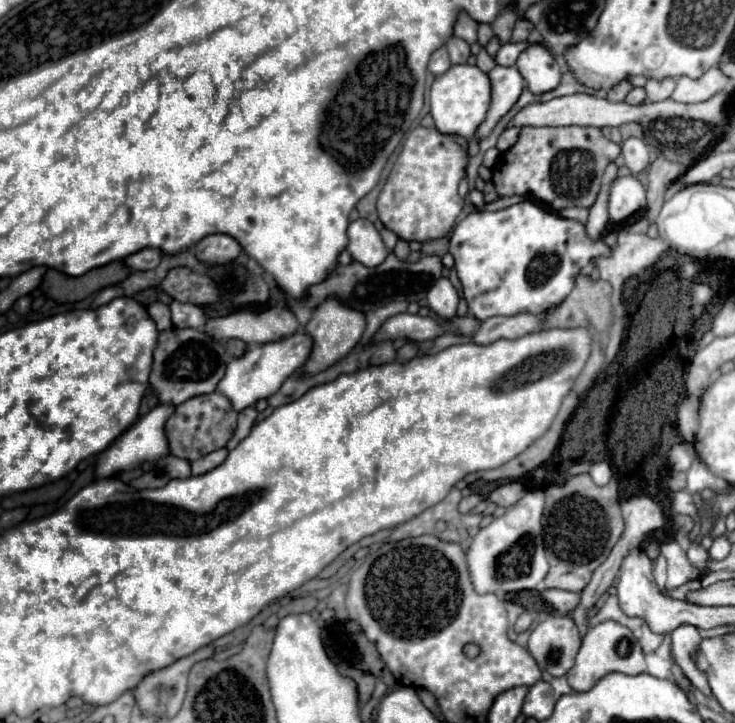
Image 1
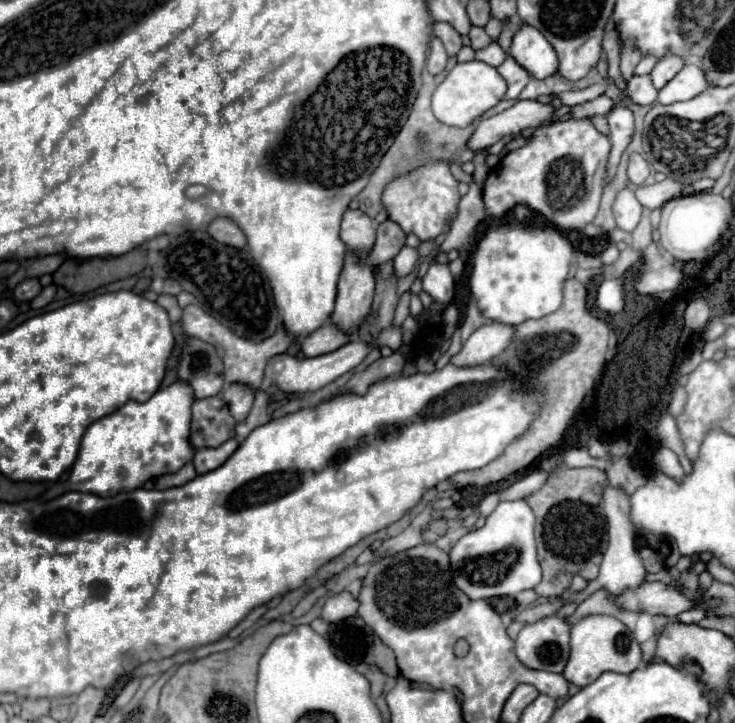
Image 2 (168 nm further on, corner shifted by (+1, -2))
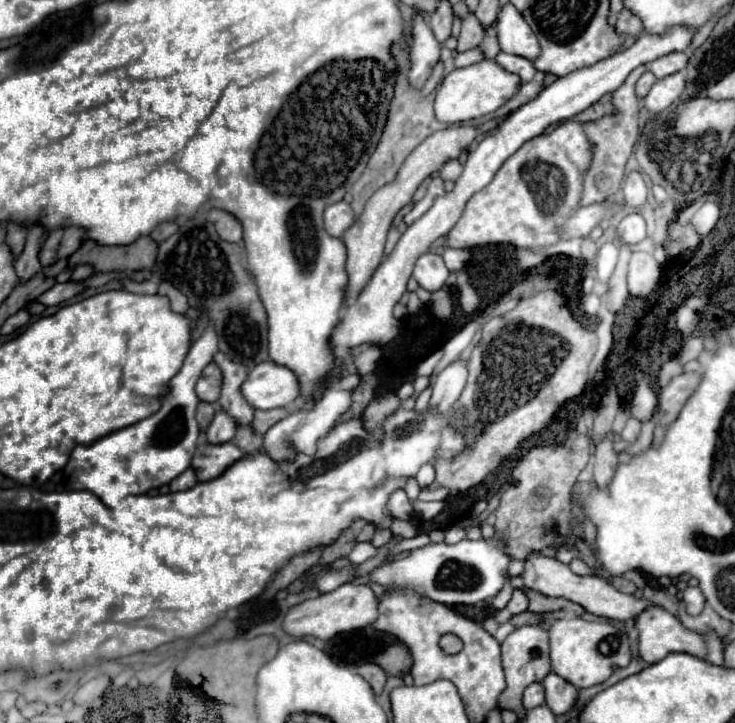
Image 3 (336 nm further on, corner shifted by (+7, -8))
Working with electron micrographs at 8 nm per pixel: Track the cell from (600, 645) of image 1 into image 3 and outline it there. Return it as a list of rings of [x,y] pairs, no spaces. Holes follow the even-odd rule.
[[[580,616],[556,620],[550,626],[550,660],[552,670],[576,688],[590,688],[608,680],[614,668],[626,668],[632,660],[628,636],[610,622],[588,622]],[[630,654],[630,658],[628,658]]]

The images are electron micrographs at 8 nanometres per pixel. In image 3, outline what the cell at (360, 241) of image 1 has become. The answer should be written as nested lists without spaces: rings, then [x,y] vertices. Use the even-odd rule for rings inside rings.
[[[338,202],[336,206],[328,206],[324,212],[324,228],[330,236],[340,238],[354,222],[354,212],[348,202]]]

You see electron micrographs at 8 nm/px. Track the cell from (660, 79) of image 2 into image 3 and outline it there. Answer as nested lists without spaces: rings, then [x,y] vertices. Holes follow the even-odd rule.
[[[672,52],[672,54],[668,54],[664,58],[658,58],[656,62],[648,64],[648,70],[660,80],[664,76],[670,76],[670,74],[678,72],[678,70],[684,70],[686,64],[688,64],[688,54],[684,54],[684,52]]]

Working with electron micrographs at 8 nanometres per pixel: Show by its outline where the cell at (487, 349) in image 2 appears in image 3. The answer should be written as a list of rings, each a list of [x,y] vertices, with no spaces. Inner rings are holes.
[[[456,360],[448,364],[434,378],[434,392],[430,398],[432,410],[446,412],[462,394],[468,380],[468,360]]]

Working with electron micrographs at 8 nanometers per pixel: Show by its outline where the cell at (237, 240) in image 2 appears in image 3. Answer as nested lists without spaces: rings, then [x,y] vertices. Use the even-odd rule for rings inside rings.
[[[210,210],[206,214],[206,218],[208,218],[208,222],[214,224],[218,236],[222,240],[226,240],[226,242],[240,242],[242,240],[242,226],[232,214],[228,214],[224,210]]]

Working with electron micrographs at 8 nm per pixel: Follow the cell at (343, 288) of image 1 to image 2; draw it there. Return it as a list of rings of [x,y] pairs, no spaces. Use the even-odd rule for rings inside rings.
[[[472,182],[468,194],[460,200],[458,204],[458,214],[450,226],[450,232],[440,246],[442,252],[450,250],[462,250],[462,244],[466,244],[466,236],[476,230],[476,226],[484,220],[484,204],[482,204],[482,194],[478,190],[478,184]]]

